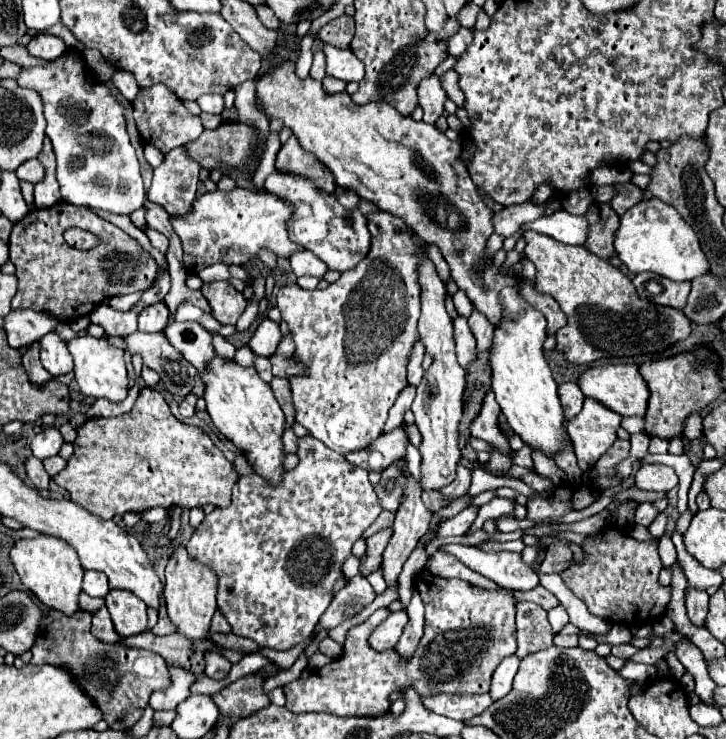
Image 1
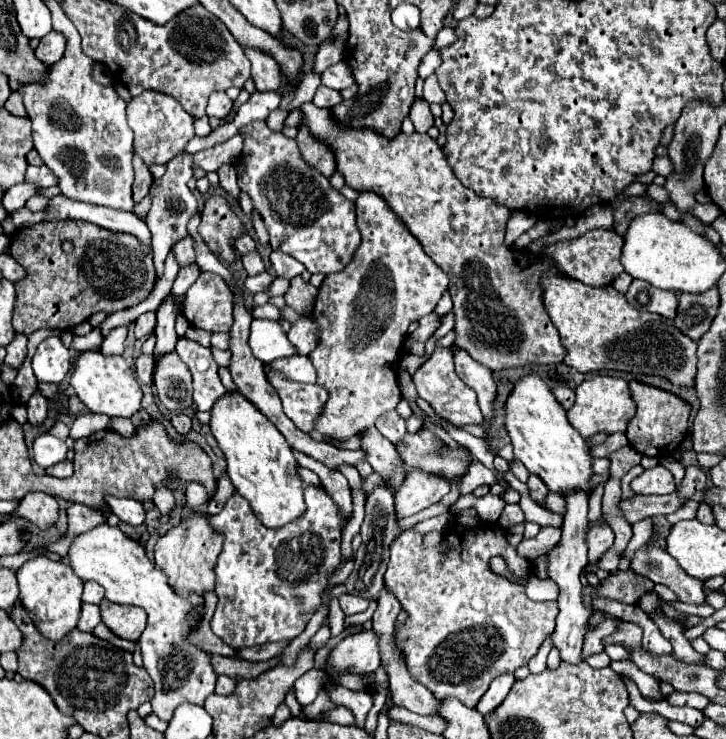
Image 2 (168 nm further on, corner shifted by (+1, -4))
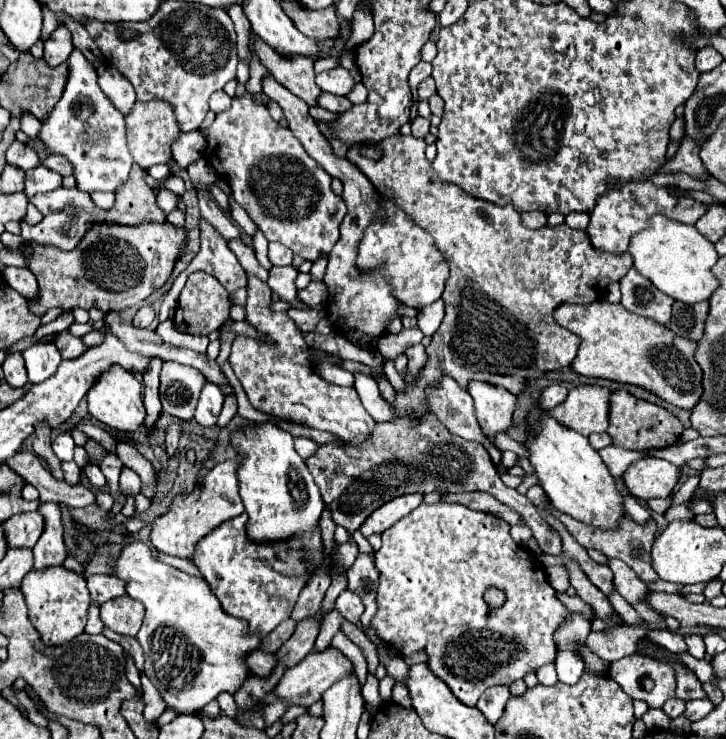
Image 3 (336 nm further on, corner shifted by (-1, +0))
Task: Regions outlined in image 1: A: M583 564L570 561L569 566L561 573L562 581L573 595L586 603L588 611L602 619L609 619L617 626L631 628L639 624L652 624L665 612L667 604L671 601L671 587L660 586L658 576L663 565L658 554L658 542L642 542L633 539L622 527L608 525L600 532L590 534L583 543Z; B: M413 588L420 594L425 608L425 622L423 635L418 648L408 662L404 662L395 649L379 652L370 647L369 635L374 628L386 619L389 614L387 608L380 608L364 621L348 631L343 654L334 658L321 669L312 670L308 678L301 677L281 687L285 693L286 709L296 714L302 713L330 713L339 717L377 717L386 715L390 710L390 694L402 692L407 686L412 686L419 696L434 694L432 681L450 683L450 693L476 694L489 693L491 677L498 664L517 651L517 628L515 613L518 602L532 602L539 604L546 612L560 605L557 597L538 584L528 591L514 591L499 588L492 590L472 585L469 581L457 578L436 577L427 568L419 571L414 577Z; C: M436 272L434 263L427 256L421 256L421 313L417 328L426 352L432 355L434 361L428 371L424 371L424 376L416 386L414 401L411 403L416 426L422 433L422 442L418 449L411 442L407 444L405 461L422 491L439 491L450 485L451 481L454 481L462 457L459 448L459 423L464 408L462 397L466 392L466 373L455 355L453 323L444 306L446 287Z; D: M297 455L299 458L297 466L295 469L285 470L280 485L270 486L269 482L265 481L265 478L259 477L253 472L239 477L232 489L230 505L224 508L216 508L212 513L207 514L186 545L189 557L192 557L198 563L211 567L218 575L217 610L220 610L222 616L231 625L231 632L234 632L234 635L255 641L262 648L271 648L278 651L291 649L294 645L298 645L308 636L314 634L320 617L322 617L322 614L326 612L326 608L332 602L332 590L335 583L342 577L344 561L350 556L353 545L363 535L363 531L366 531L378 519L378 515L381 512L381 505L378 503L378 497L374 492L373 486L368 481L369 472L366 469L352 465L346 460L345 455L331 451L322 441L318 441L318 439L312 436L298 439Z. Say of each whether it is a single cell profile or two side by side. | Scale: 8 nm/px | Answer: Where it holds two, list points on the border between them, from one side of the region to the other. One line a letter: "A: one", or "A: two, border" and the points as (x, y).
A: one
B: one
C: two, border (418, 449), (417, 451), (420, 456), (420, 483)
D: one

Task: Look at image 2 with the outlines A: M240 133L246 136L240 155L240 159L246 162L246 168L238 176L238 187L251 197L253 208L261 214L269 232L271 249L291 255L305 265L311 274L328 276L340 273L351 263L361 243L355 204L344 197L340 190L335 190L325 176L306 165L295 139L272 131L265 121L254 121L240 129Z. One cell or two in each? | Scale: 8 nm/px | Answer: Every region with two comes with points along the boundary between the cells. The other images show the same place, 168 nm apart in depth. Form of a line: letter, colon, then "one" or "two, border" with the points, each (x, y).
A: one

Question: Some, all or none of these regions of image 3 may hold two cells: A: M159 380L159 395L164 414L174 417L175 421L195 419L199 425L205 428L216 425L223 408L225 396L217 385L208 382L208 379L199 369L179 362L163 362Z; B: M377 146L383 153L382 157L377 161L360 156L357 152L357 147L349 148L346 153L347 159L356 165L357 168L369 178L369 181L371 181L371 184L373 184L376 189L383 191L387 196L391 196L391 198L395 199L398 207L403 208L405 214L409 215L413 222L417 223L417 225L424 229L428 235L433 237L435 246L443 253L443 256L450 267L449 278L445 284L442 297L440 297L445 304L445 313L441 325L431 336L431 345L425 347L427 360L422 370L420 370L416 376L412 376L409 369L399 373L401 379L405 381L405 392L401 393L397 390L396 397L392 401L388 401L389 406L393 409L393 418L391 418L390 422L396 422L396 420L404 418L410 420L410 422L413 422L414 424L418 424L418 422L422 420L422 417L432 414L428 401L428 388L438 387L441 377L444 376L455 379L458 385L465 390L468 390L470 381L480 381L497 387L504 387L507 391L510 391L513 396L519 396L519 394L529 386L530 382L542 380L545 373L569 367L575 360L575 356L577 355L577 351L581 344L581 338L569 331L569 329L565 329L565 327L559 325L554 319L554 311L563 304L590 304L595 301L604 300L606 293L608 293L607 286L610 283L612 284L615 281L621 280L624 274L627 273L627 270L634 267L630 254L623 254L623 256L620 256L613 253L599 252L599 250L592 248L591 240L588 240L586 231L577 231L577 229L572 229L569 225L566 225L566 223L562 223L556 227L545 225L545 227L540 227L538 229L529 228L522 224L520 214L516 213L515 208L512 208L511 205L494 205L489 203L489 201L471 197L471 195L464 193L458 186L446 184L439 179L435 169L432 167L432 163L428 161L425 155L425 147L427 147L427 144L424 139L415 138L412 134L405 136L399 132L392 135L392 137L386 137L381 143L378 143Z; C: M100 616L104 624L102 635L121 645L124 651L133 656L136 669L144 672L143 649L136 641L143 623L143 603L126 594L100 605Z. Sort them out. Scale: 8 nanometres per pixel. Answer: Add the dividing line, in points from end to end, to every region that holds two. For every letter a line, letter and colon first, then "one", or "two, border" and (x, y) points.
A: two, border (207, 381), (202, 387), (196, 402), (193, 413), (194, 418)
B: one
C: two, border (104, 627), (106, 626), (114, 632), (135, 638)

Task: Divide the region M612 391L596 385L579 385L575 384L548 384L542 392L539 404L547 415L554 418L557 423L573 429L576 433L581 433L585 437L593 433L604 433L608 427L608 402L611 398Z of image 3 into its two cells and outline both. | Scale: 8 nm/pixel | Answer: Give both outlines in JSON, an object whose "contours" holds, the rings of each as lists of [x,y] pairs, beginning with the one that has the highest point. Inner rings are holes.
{"contours":[[[[548,384],[538,402],[548,412],[563,403],[564,399],[567,398],[568,390],[569,385],[567,384]]],[[[571,385],[563,403],[547,415],[585,437],[604,433],[608,427],[608,402],[612,391],[596,385]]]]}

